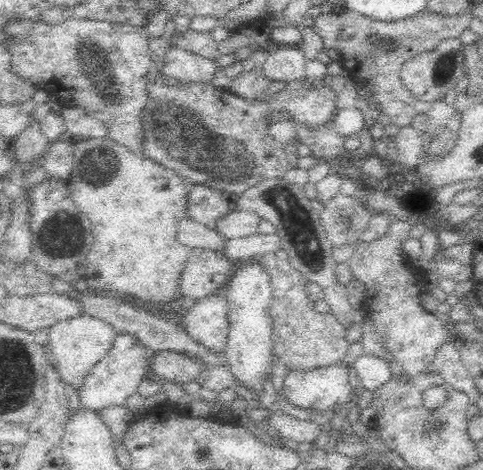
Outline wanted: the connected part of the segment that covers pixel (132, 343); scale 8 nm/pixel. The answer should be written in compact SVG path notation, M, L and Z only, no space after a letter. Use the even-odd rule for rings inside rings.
M117 334L113 347L101 358L99 363L93 366L93 369L89 371L88 375L83 379L81 389L79 389L79 399L81 399L81 405L76 405L81 409L89 409L92 411L99 411L111 406L124 406L127 398L137 393L138 388L142 381L150 376L150 367L148 366L150 360L150 352L140 344L140 341L131 334Z

